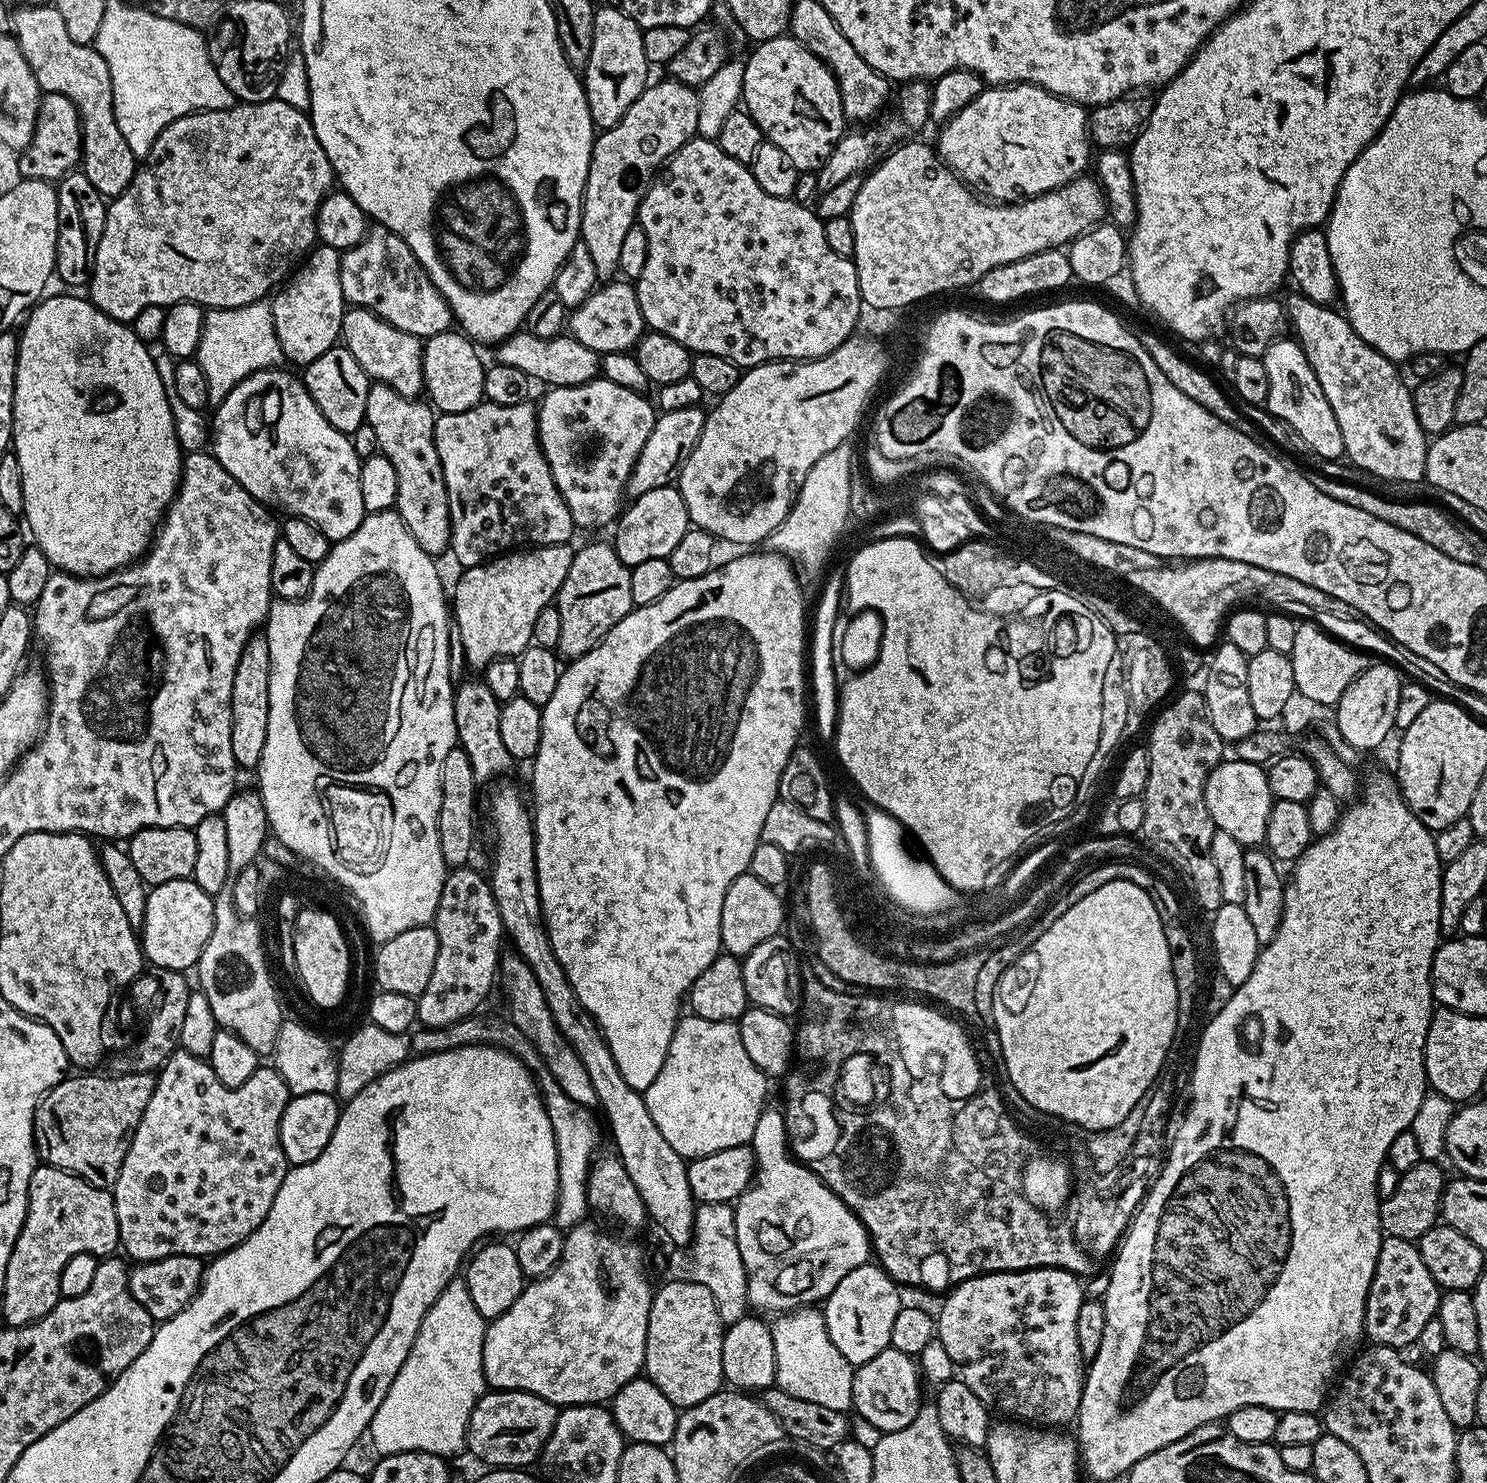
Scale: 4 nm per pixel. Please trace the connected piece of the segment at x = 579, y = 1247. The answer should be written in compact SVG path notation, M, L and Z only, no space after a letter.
M591 1222L576 1224L567 1229L562 1258L554 1266L552 1272L544 1276L537 1276L531 1282L525 1283L523 1290L518 1294L514 1306L506 1310L497 1320L491 1321L484 1330L484 1345L482 1346L482 1366L487 1387L492 1390L507 1390L510 1392L529 1392L538 1394L538 1398L546 1398L557 1406L571 1406L573 1404L603 1405L611 1401L613 1396L622 1390L632 1380L637 1379L644 1372L646 1358L646 1330L650 1322L650 1306L654 1295L654 1284L648 1281L648 1272L644 1269L644 1252L632 1240L619 1240L600 1228L595 1228Z

